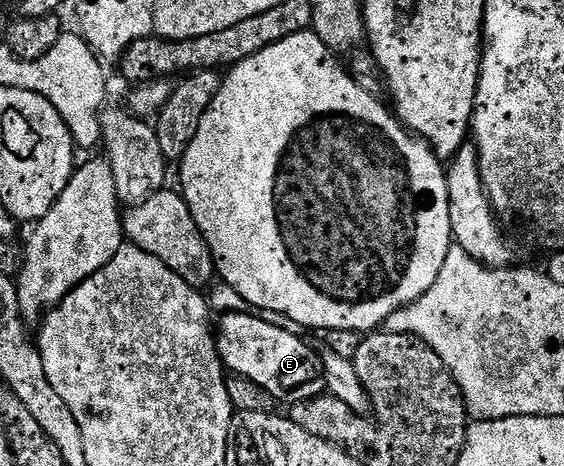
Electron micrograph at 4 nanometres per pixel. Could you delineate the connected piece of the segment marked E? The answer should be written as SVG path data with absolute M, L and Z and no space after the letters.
M255 313L227 315L217 323L219 355L228 372L236 371L243 379L256 383L263 391L276 395L285 405L307 402L328 390L320 352L303 339L275 323L266 323Z

